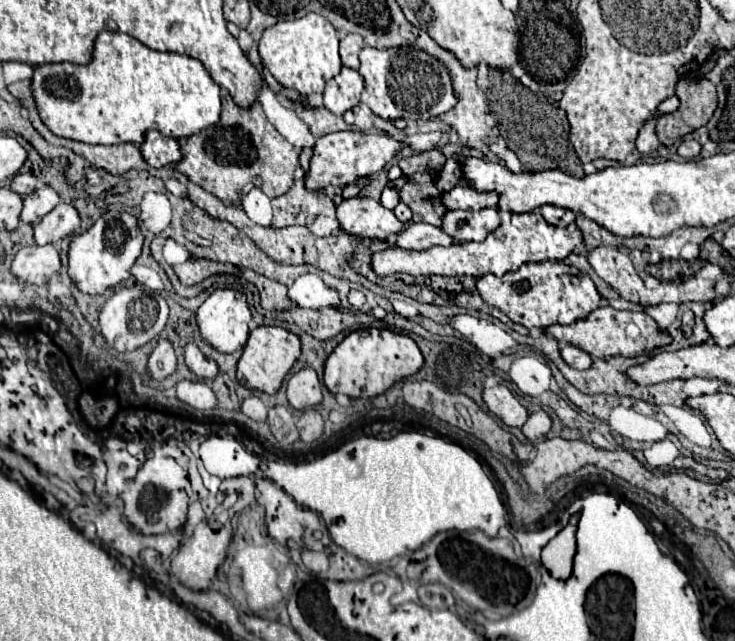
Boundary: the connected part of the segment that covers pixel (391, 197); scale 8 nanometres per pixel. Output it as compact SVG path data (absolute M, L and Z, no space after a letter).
M384 188L380 202L382 202L382 206L384 206L384 208L388 208L388 210L394 210L394 206L400 202L398 190L394 190L394 188Z

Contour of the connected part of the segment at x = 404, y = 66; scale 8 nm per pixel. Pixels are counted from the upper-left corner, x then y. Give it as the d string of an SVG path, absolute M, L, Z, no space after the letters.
M364 46L360 52L360 64L362 68L358 72L364 78L362 102L384 120L436 118L456 104L446 68L426 52L420 52L416 48L378 50Z

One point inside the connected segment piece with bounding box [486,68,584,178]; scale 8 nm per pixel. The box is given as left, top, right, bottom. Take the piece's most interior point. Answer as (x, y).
(536, 131)

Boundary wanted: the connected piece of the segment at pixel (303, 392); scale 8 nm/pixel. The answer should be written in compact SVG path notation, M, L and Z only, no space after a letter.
M302 368L300 372L296 372L288 380L286 394L288 394L290 406L296 410L318 406L322 402L322 390L320 390L316 372L312 368Z

